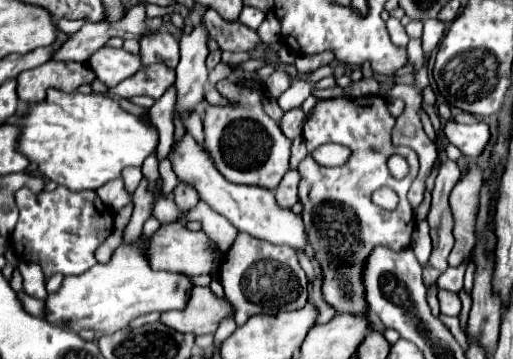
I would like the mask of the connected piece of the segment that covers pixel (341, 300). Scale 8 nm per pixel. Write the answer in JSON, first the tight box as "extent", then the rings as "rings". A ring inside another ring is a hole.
{"extent":[297,95,419,317],"rings":[[[375,95],[359,99],[321,99],[307,115],[303,127],[309,157],[303,159],[297,169],[301,173],[301,217],[305,221],[305,237],[309,237],[313,259],[323,269],[323,299],[337,313],[367,317],[369,305],[365,305],[365,287],[361,285],[361,271],[365,269],[369,251],[373,251],[377,245],[389,247],[393,251],[401,251],[411,245],[415,215],[411,203],[407,201],[407,191],[419,173],[419,159],[413,149],[399,147],[399,155],[409,161],[411,171],[405,179],[391,177],[387,169],[387,159],[395,153],[395,145],[391,143],[393,125],[395,117],[389,113],[385,99],[381,101],[381,97]],[[323,143],[345,145],[351,149],[351,157],[341,167],[323,167],[311,157],[311,151]],[[383,185],[391,187],[401,199],[395,211],[385,211],[371,203],[371,193]]]}

